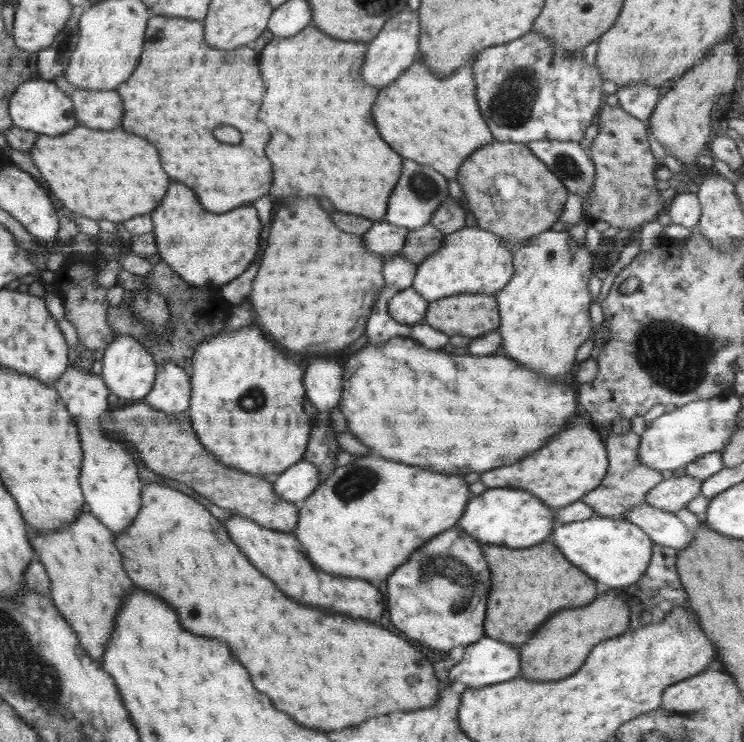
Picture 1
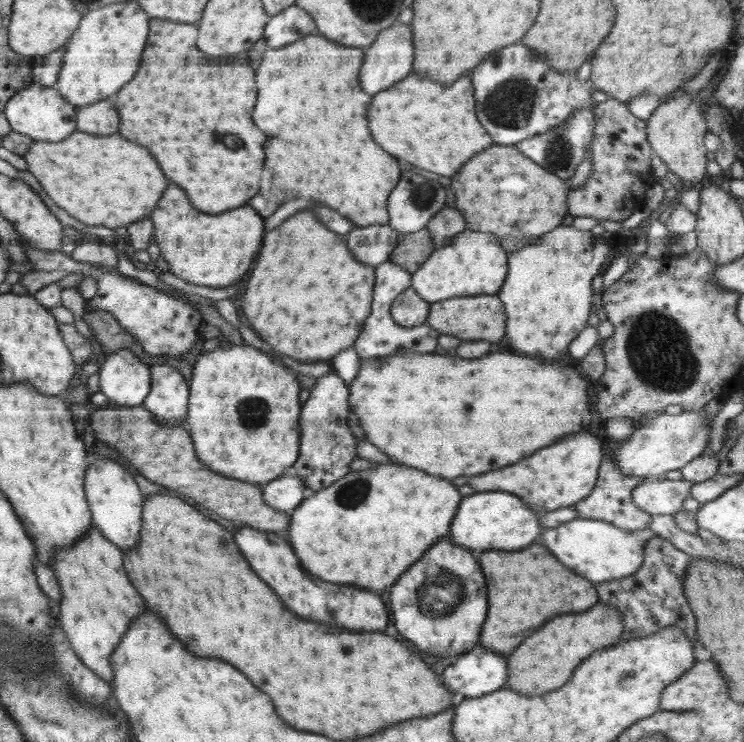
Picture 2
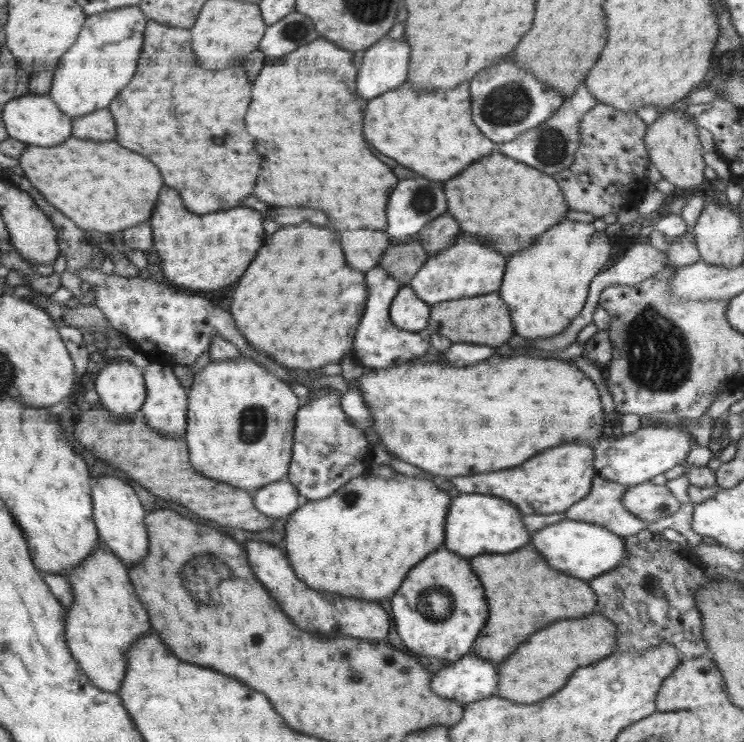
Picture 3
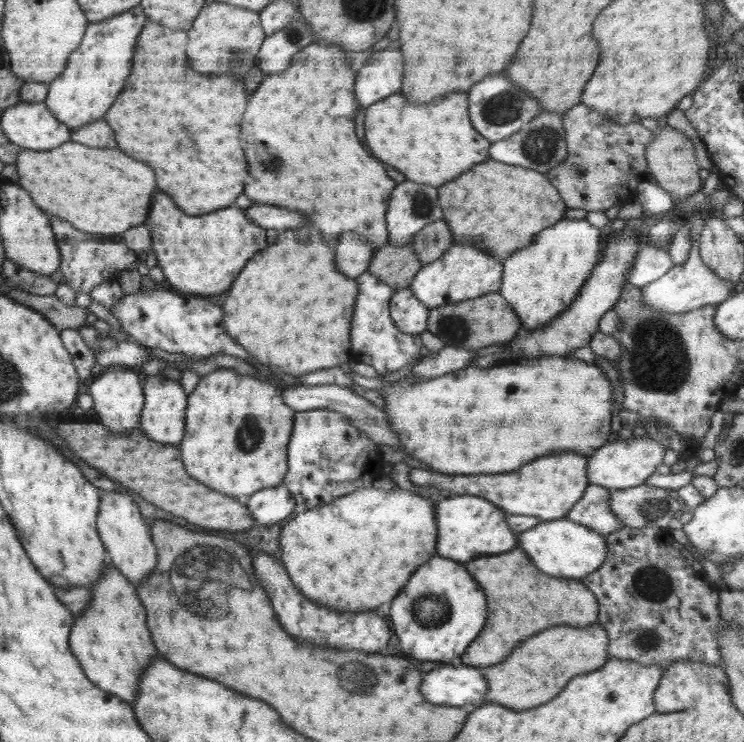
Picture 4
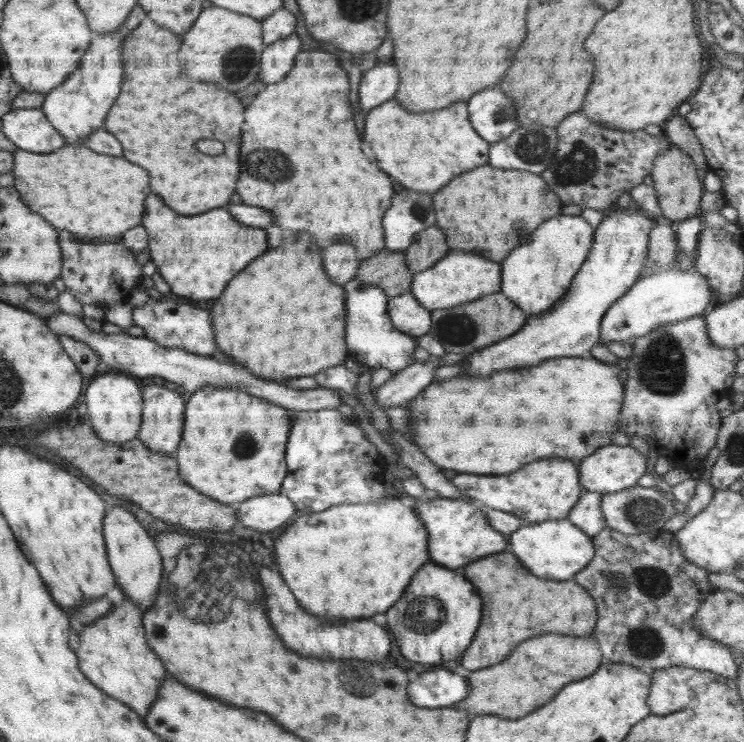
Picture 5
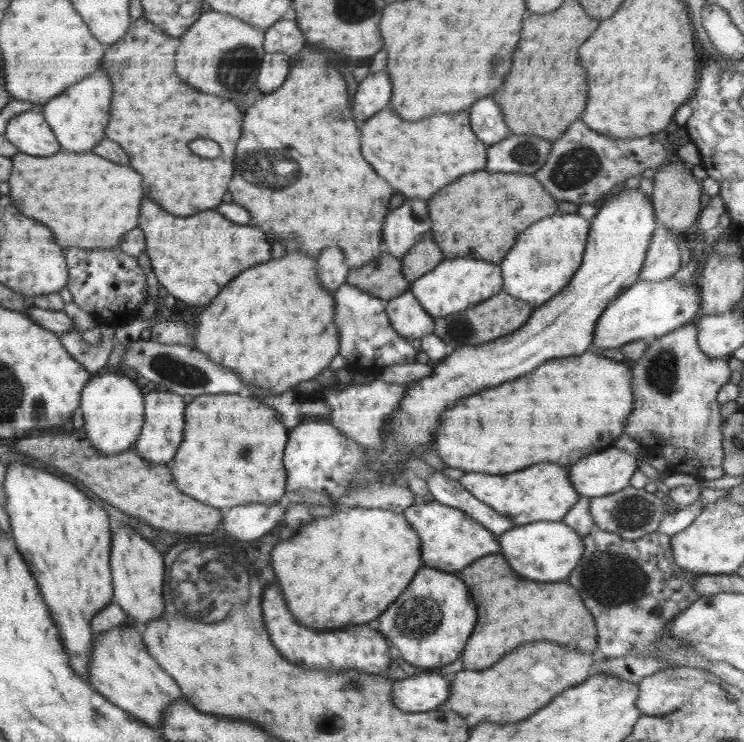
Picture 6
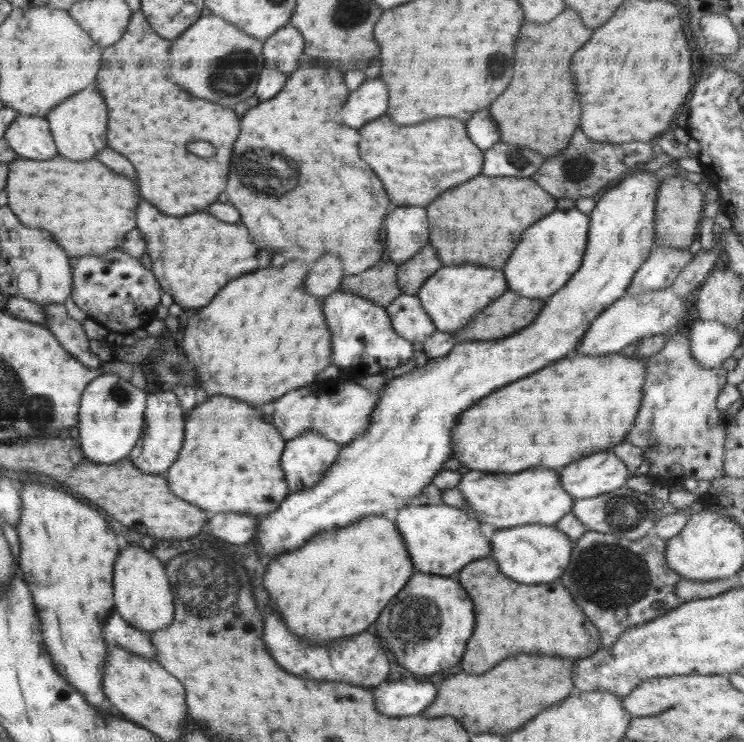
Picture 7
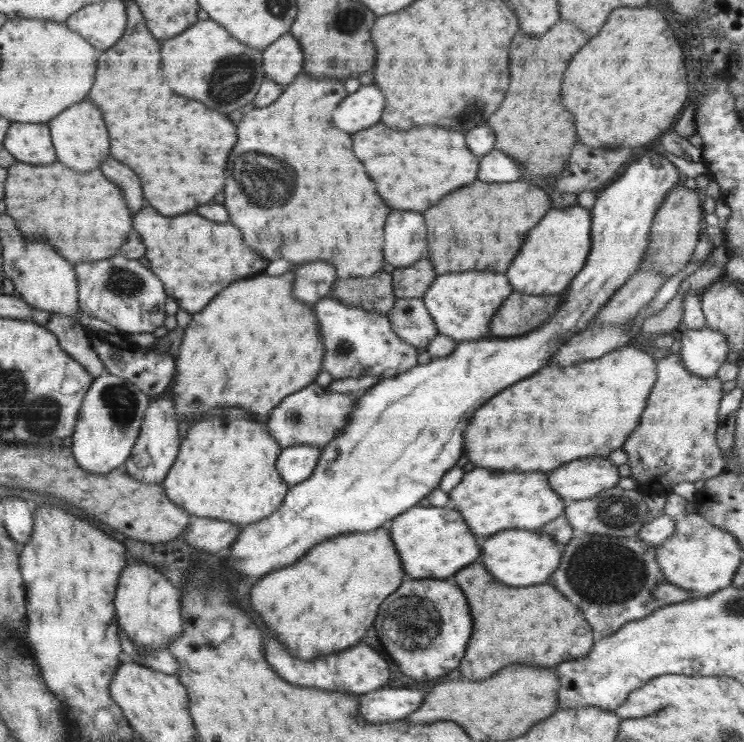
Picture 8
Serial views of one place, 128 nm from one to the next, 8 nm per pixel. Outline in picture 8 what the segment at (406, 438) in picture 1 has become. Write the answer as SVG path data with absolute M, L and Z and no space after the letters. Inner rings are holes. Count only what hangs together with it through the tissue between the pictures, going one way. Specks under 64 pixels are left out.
M631 343L574 366L546 366L474 412L464 432L464 454L478 468L510 472L554 470L554 458L558 468L584 456L608 457L638 426L657 379L656 362L649 348Z

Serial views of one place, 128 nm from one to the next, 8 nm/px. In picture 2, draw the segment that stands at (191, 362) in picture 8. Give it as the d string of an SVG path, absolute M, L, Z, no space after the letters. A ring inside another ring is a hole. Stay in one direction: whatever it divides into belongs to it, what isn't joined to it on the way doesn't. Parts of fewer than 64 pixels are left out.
M300 212L284 220L274 230L270 230L270 234L264 236L258 264L246 284L242 310L246 312L248 322L254 326L256 334L262 340L274 346L276 338L276 352L282 352L300 362L327 361L350 348L358 338L360 328L363 328L364 320L370 313L375 284L375 267L356 262L352 258L352 252L344 244L344 236L328 230L316 220L312 212Z

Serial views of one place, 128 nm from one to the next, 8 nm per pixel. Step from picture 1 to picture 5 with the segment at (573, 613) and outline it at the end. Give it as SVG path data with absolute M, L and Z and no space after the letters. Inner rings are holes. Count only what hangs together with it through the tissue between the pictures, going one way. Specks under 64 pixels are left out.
M544 634L524 640L524 644L520 644L520 648L516 648L504 662L480 672L470 672L470 692L453 707L468 713L470 720L490 713L512 720L519 719L551 701L567 684L589 677L601 665L603 658L594 636L576 638Z

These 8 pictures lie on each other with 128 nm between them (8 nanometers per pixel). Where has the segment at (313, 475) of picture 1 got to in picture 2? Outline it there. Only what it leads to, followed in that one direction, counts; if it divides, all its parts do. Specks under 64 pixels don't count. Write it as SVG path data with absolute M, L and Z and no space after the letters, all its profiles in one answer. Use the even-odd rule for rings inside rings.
M281 476L263 485L264 503L278 510L292 511L304 498L304 481L296 476Z

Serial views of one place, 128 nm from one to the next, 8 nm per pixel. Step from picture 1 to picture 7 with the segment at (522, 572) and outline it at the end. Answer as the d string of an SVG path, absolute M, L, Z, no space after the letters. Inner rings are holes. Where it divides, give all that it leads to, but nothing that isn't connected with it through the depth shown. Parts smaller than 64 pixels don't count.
M476 560L458 572L458 582L466 588L476 612L476 628L462 658L462 670L465 673L482 674L518 652L542 652L550 656L556 652L558 656L582 659L600 649L601 637L596 625L577 606L560 580L530 586L516 584L500 572L496 560ZM476 590L480 596L484 594L484 600L476 600Z

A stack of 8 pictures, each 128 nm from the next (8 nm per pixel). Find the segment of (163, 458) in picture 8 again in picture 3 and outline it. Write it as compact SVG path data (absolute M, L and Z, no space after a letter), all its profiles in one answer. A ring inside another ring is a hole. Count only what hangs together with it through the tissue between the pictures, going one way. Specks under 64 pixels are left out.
M149 363L143 373L146 400L141 411L148 427L167 437L183 437L187 427L187 391L168 364Z

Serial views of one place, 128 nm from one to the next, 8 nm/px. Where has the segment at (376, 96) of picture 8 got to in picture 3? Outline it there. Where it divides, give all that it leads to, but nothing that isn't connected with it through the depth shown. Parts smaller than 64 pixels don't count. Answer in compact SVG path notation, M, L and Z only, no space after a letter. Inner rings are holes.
M381 38L365 50L356 82L362 98L370 100L400 86L408 76L410 44L402 40Z

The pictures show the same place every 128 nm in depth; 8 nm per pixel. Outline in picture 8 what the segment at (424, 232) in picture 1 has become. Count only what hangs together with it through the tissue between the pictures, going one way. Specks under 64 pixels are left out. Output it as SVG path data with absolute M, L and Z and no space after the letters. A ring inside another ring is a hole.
M383 270L368 277L337 278L328 292L328 297L382 315L388 314L397 301L393 291L392 275Z

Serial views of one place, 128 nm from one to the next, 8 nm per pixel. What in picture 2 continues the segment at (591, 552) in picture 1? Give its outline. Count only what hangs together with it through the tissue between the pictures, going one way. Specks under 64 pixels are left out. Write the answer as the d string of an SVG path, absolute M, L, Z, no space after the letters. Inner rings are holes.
M578 517L550 528L542 534L542 544L546 544L558 560L572 568L576 574L593 583L604 583L631 576L642 566L644 544L657 537L652 530L644 528L630 531L600 519Z

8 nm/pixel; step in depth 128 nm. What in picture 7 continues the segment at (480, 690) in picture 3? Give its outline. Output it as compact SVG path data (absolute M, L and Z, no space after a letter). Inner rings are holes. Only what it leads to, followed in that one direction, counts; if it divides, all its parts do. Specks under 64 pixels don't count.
M402 680L394 684L380 684L374 687L374 700L378 698L378 712L391 717L414 716L425 712L432 704L438 688L436 684L422 680Z

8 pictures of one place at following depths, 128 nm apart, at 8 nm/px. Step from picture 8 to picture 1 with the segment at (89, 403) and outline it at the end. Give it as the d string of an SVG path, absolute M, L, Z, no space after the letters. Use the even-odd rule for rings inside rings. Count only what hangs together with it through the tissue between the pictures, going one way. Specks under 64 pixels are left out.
M130 335L118 336L99 354L102 362L102 379L112 394L126 400L140 400L150 390L157 374L155 357L140 343L136 337Z

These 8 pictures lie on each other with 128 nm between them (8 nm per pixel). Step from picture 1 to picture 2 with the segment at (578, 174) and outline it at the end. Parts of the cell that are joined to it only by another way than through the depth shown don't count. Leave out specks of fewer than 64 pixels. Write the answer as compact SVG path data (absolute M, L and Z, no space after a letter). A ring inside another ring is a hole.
M595 90L593 95L592 105L582 111L575 111L567 118L562 127L556 127L546 132L546 135L538 135L514 145L516 149L526 154L528 158L532 158L536 164L540 164L544 170L552 172L554 176L569 181L578 166L584 161L586 150L590 145L595 130L595 121L593 120L592 109L601 102L611 99L608 93L601 90Z

